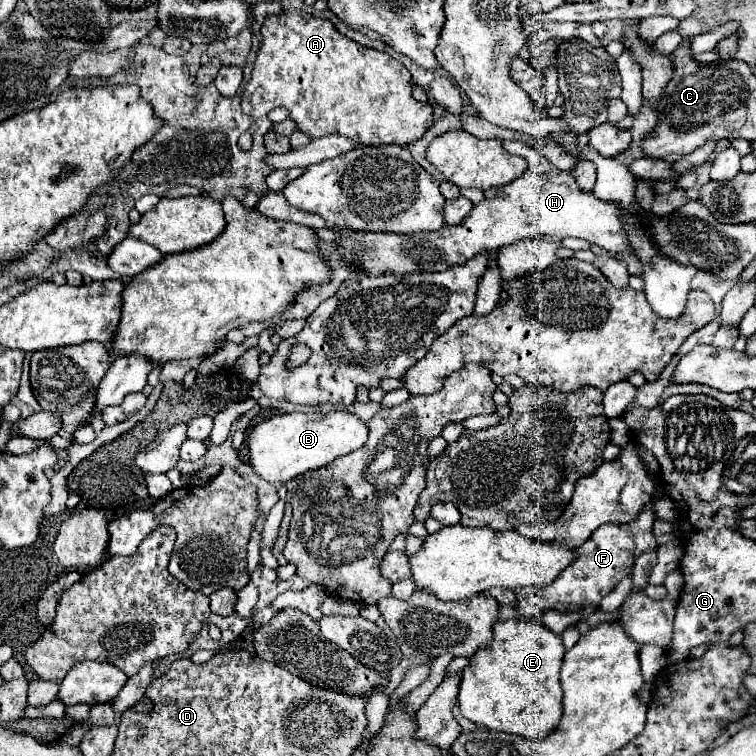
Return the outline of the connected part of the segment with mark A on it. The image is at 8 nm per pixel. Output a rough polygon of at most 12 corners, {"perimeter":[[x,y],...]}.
{"perimeter":[[304,10],[264,20],[244,114],[412,144],[410,72]]}

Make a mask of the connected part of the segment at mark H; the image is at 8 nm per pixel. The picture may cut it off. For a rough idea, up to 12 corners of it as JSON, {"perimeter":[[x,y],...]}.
{"perimeter":[[524,142],[528,168],[436,232],[350,232],[370,274],[442,272],[528,238],[634,256],[614,202]]}

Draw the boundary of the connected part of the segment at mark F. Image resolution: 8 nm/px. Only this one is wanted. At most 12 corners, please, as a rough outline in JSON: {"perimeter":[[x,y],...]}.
{"perimeter":[[646,504],[630,524],[606,524],[574,550],[546,588],[516,588],[534,620],[558,604],[598,606],[658,542]]}

